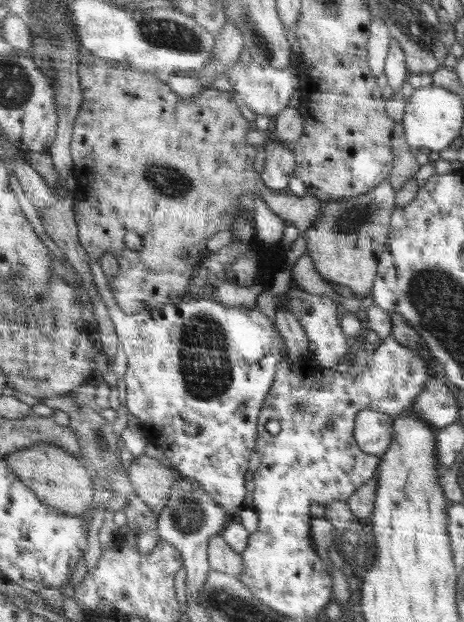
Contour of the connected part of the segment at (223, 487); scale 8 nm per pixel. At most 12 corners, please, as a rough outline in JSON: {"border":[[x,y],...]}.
{"border":[[191,296],[127,314],[129,412],[237,518],[283,334]]}

